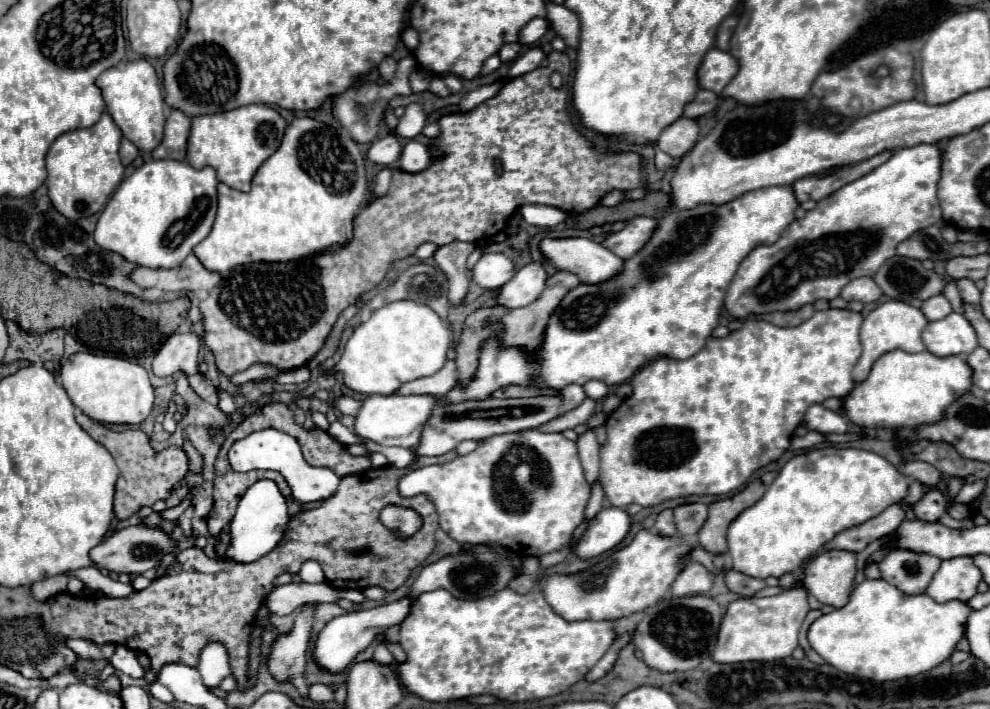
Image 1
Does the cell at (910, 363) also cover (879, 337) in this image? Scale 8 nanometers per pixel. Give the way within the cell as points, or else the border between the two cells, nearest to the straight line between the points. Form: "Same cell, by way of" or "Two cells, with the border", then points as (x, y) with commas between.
Two cells, with the border (855, 384), (864, 382), (870, 375), (876, 360), (892, 350), (900, 349), (911, 353), (926, 351)

